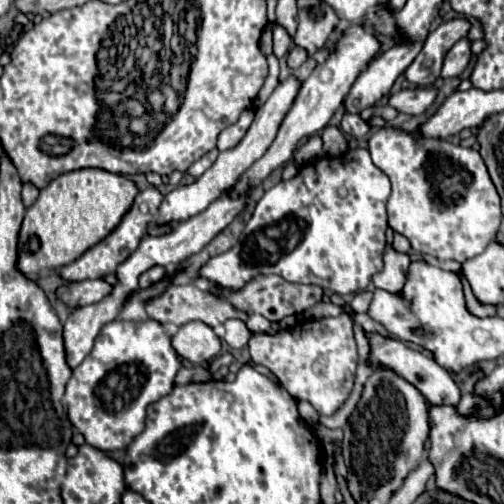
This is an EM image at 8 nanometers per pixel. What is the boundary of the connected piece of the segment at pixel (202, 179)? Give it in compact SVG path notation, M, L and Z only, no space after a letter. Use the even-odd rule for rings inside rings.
M288 77L286 81L282 81L282 83L274 89L274 93L268 97L268 101L266 101L262 107L256 109L256 117L254 117L250 129L246 131L244 139L242 139L236 147L232 147L232 149L228 149L228 151L222 151L222 153L218 155L218 159L214 161L214 165L212 165L204 175L200 175L198 179L194 179L194 181L188 183L188 185L176 187L174 191L170 191L170 193L164 197L162 205L160 205L160 209L158 209L156 225L168 225L168 223L174 223L174 221L176 221L176 223L186 221L188 217L194 217L194 215L202 213L212 201L216 201L224 191L228 191L228 189L242 177L242 173L244 173L246 169L250 169L250 165L252 165L254 161L258 161L258 159L268 151L268 147L270 147L272 141L276 139L276 133L278 133L278 127L280 127L284 115L288 113L290 105L294 103L294 97L296 97L298 89L300 89L300 81L298 81L296 77Z

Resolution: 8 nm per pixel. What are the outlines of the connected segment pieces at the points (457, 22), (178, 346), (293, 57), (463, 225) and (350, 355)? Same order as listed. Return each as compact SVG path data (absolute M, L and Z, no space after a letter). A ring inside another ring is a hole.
M458 17L458 19L444 21L438 29L434 29L426 37L422 51L418 53L414 63L406 69L404 77L410 83L420 85L420 87L432 85L440 77L446 53L452 49L452 45L456 41L466 37L468 31L470 31L470 21L468 19Z
M192 321L180 327L176 335L172 335L172 345L174 349L188 361L192 363L208 363L210 359L220 355L220 339L202 321Z
M292 47L290 53L288 53L288 67L296 69L296 67L300 67L306 59L308 59L308 53L306 53L302 47Z
M382 127L376 131L368 141L368 151L372 163L382 169L392 183L392 195L388 199L388 223L392 231L402 233L410 241L414 251L432 255L440 261L454 259L464 263L480 255L492 241L496 241L496 233L502 221L500 197L478 151L454 145L446 139L418 137L416 133L406 133L394 127Z
M342 313L340 317L310 319L294 325L292 329L280 331L274 337L256 333L248 347L254 363L268 367L292 397L312 403L320 415L334 415L354 387L358 351L348 313Z

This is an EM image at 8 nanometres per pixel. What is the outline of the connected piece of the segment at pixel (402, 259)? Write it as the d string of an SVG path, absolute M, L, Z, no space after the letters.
M386 247L384 251L384 269L372 277L374 287L384 289L388 293L400 295L406 283L406 273L410 267L410 257L394 251L394 247Z

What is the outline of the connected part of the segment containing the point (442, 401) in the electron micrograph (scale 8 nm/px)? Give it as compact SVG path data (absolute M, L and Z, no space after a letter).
M368 333L368 337L370 337L370 343L372 343L372 363L374 365L386 365L386 367L394 369L400 377L406 377L406 381L410 381L412 385L416 385L416 389L432 405L450 405L450 407L456 407L460 403L460 389L458 389L458 385L454 383L454 379L450 377L450 373L446 369L442 369L436 361L424 357L418 351L408 349L400 341L386 339L386 337L372 335L372 333Z

